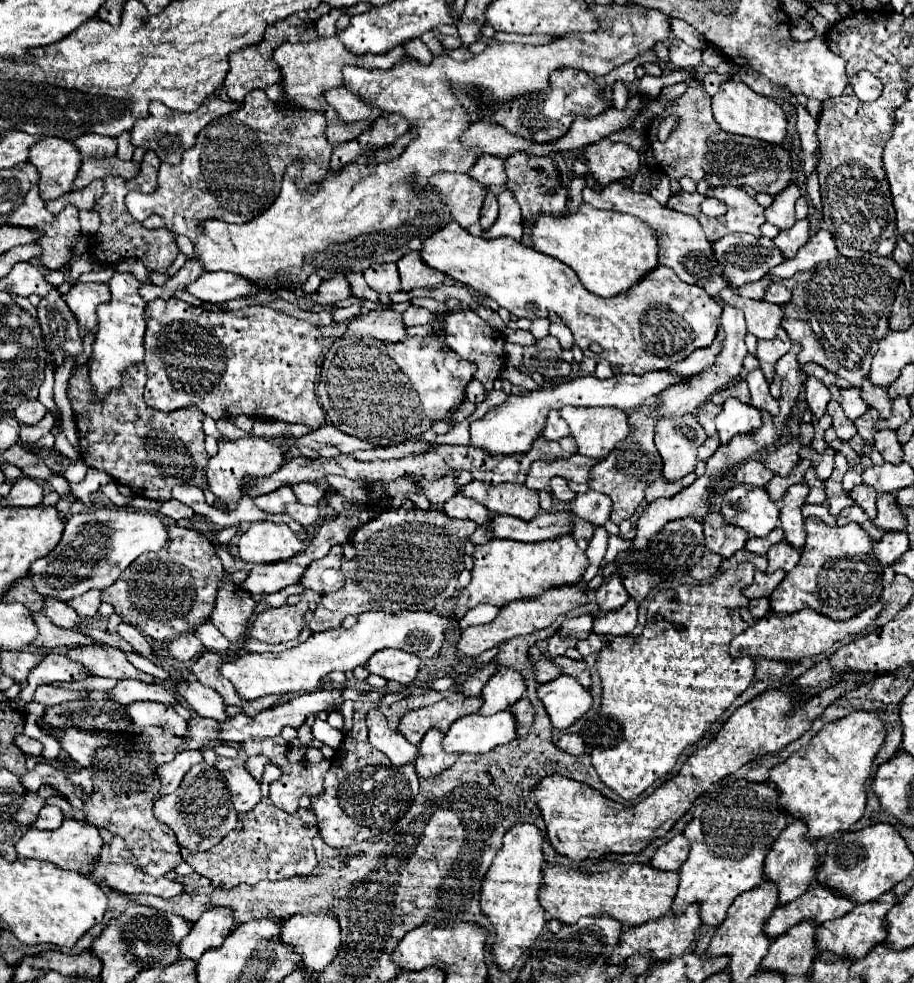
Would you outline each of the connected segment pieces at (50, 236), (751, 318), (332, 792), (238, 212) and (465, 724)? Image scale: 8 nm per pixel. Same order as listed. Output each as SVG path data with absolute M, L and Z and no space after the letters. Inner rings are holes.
M66 207L62 213L54 217L48 225L38 225L34 231L42 231L44 235L36 241L42 247L40 265L46 269L60 269L70 261L70 247L76 245L80 237L80 223L78 223L78 209Z
M730 287L722 291L722 301L744 311L748 333L756 335L758 339L774 339L776 337L778 327L782 325L782 319L784 319L784 311L780 305L772 305L766 301L742 299Z
M354 713L354 729L344 737L340 749L336 751L332 765L324 779L324 793L312 803L312 811L318 817L318 833L330 847L350 847L362 843L374 835L388 833L400 813L402 817L410 809L418 795L418 777L414 763L404 767L394 767L386 755L368 743L366 717Z
M254 89L254 91L250 91L250 93L246 95L246 99L244 99L244 103L240 105L240 109L232 111L228 117L226 117L226 115L218 117L214 123L206 125L206 127L198 133L196 145L190 147L188 151L184 151L184 157L182 157L182 163L180 163L180 165L168 165L168 163L162 163L162 165L160 165L158 189L156 189L156 193L144 195L144 193L140 193L140 191L130 191L130 193L126 195L126 207L128 207L130 215L132 215L134 219L138 219L138 221L144 221L144 219L148 219L150 215L158 213L158 215L166 221L166 229L170 229L170 231L174 231L174 233L178 233L178 235L186 235L190 241L196 241L196 237L202 233L202 223L208 221L208 219L220 219L220 221L228 221L228 223L248 223L248 221L252 221L254 217L258 217L262 211L266 211L268 205L272 205L274 199L276 199L278 193L280 193L280 183L282 183L282 175L284 175L286 167L297 159L302 159L305 163L302 174L297 179L296 184L298 188L307 188L309 185L320 181L320 179L326 175L326 171L330 169L330 155L332 155L332 145L330 145L326 139L326 117L324 117L322 111L292 111L291 115L285 116L284 113L280 111L278 103L270 101L262 89Z
M510 711L490 717L480 713L466 715L450 725L442 739L446 753L488 753L498 745L506 745L516 737L516 719Z

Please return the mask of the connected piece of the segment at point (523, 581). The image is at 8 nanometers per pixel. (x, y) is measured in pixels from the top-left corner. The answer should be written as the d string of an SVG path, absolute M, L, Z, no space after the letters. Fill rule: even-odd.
M562 537L554 541L540 543L518 543L508 539L492 539L484 545L476 545L472 555L474 569L472 581L466 589L462 589L456 605L454 619L462 619L464 613L480 603L490 603L496 607L504 607L512 601L534 599L540 597L548 589L576 585L586 571L586 553L578 549L574 537Z

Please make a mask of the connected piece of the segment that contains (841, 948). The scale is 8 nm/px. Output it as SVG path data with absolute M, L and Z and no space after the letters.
M884 893L880 899L870 901L870 903L862 903L856 905L850 913L846 913L840 919L834 921L826 921L822 923L822 927L818 927L816 931L816 947L820 951L832 951L834 955L838 955L840 959L850 959L856 961L860 957L864 957L874 945L884 941L886 929L884 929L884 917L886 913L898 903L898 897L894 893Z

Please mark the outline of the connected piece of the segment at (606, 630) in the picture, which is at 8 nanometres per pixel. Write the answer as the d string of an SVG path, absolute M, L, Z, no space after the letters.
M630 599L622 609L600 615L594 619L592 631L598 635L630 635L636 627L636 615L638 615L638 603Z

